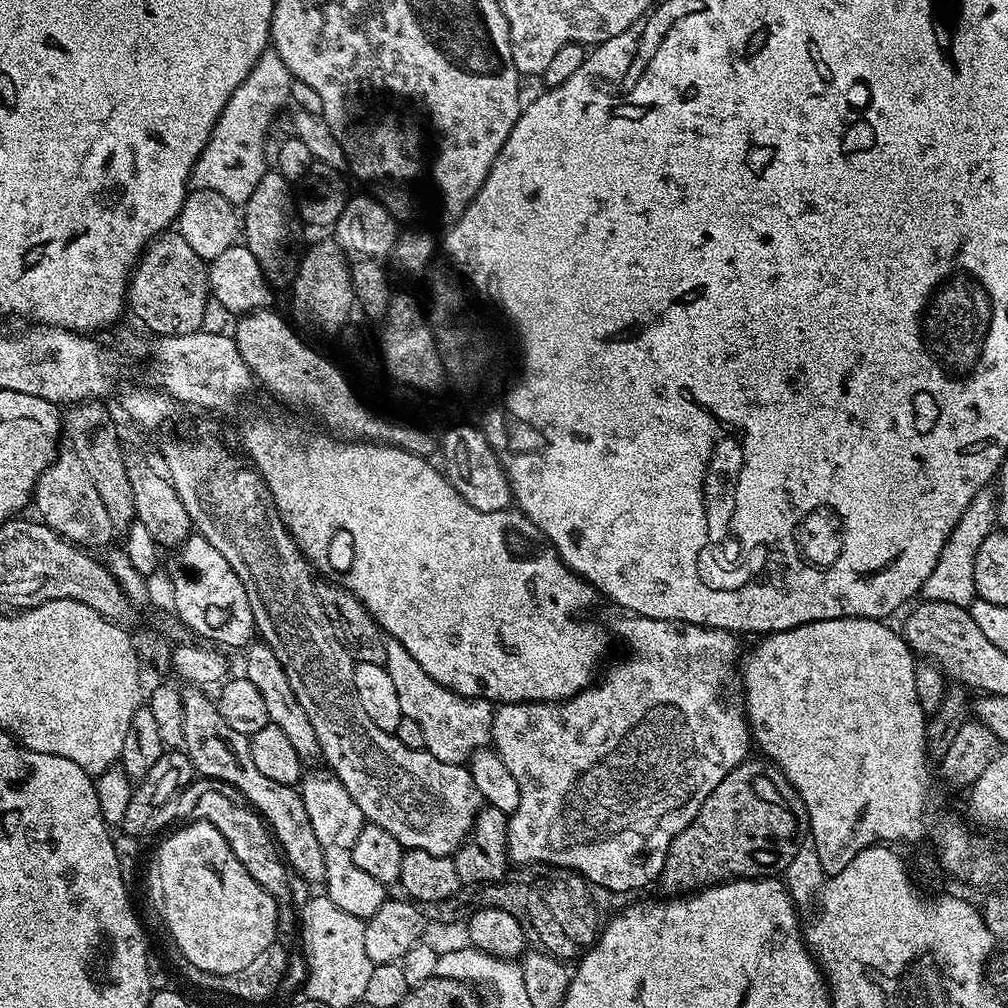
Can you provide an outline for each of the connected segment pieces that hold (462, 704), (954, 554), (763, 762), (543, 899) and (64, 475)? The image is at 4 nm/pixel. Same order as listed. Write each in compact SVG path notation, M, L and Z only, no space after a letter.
M389 642L383 666L394 682L398 694L398 706L402 706L404 718L414 718L422 726L426 738L426 751L442 762L464 764L471 761L472 753L487 749L492 741L494 704L491 700L477 700L470 696L459 696L454 690L434 682L422 666L402 645Z
M989 486L978 490L974 498L970 498L970 506L962 512L962 518L958 520L958 526L946 540L946 546L942 548L942 554L930 570L930 578L921 588L921 595L932 601L948 602L950 605L969 606L977 597L974 586L974 558L978 558L978 550L982 547L982 542L997 527L998 517L996 506L998 503L998 492L995 487Z
M749 758L738 765L702 802L702 810L674 842L670 842L664 870L660 873L659 883L664 884L668 894L692 894L701 888L714 884L723 884L729 880L747 880L749 878L768 878L773 874L787 873L794 854L805 847L808 831L808 811L794 786L782 774L779 768L767 758Z
M567 870L549 872L546 876L538 876L534 880L511 880L497 881L495 884L485 884L477 887L472 896L475 905L479 908L496 908L506 910L508 914L518 919L524 930L533 933L540 940L539 944L549 955L557 959L571 960L579 957L589 950L613 913L615 893L606 890L605 887L598 886L597 883L590 882L584 876Z
M72 450L61 451L56 460L47 470L43 472L39 480L36 481L34 489L34 508L38 513L39 519L46 525L56 531L59 536L64 537L74 545L85 550L97 550L96 548L107 549L114 537L114 531L110 524L109 515L106 514L105 503L102 502L101 495L98 494L97 487L94 486L93 479L87 474L82 466L82 461Z

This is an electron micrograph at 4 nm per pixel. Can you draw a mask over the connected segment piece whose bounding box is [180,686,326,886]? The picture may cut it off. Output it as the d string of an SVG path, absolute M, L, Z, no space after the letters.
M188 686L180 693L184 707L183 751L192 760L192 767L201 777L209 780L221 780L238 790L242 790L245 801L262 817L270 829L289 869L296 872L308 884L324 884L326 874L326 858L322 856L322 846L314 834L314 826L310 822L310 814L306 814L306 806L302 802L299 791L293 785L273 782L261 774L258 766L254 766L254 757L250 755L250 742L247 736L238 734L222 718L216 708L216 701L203 688Z

